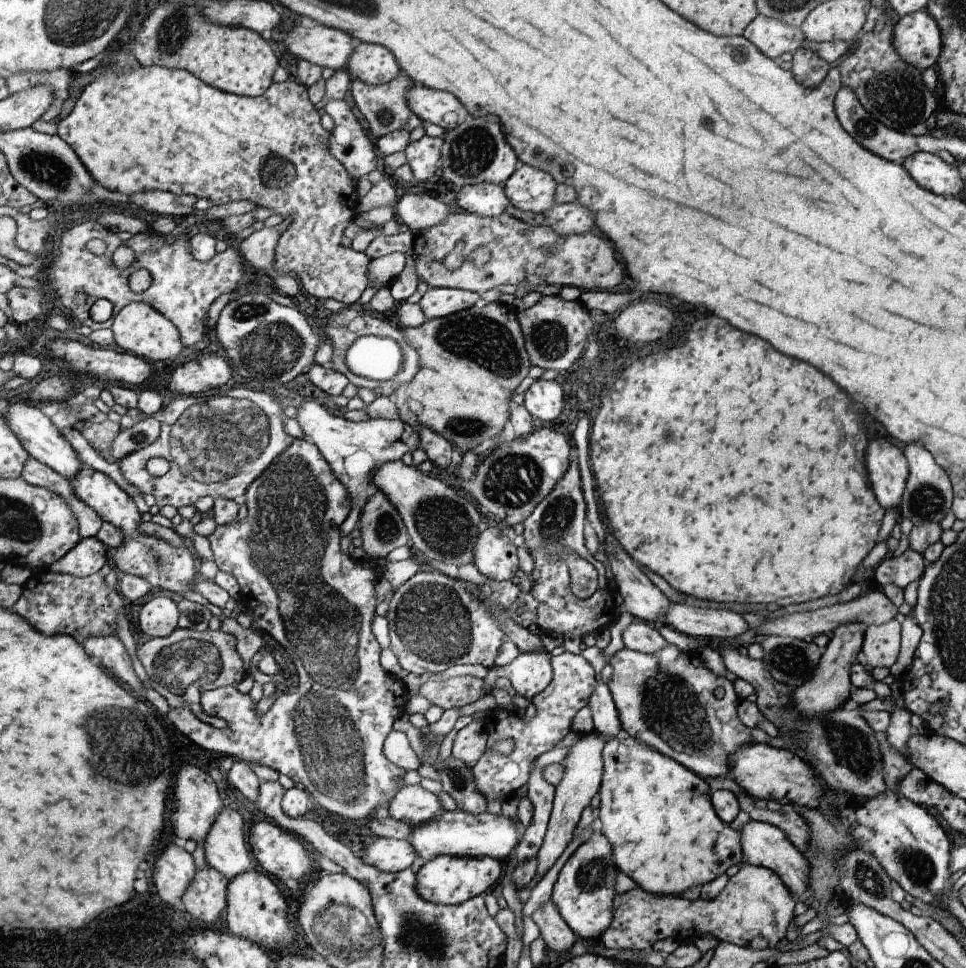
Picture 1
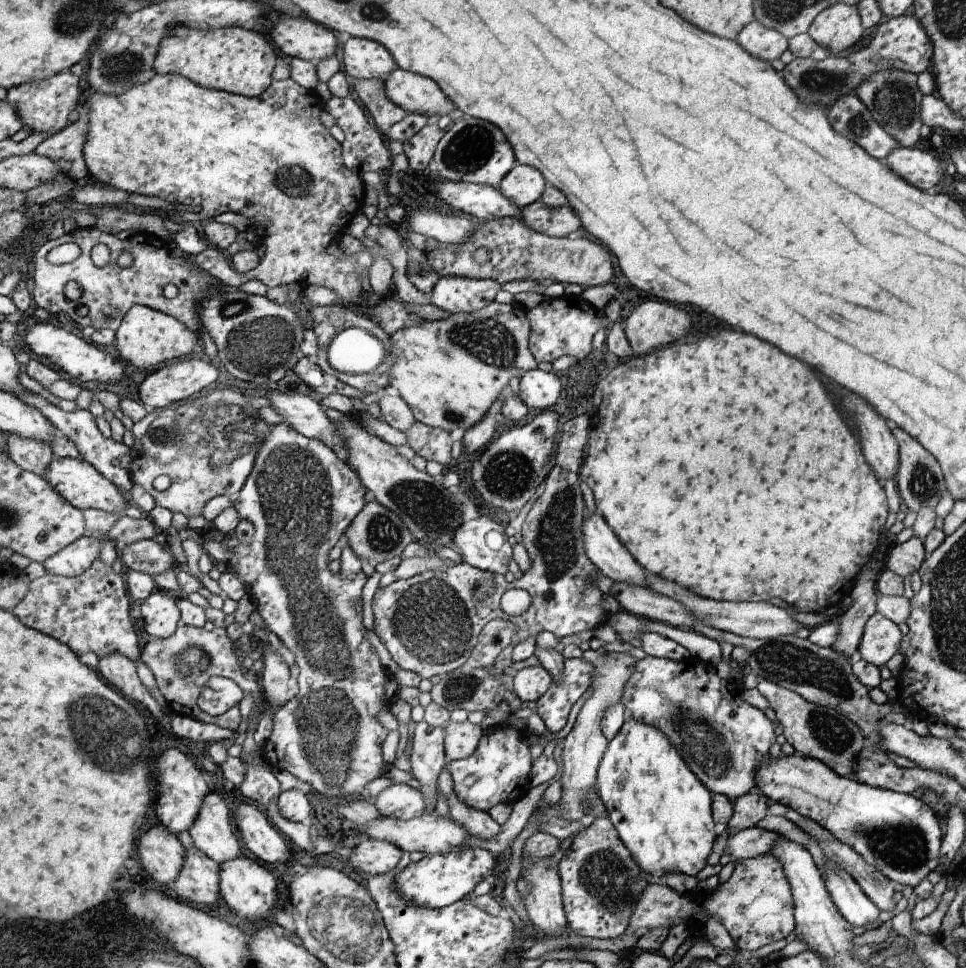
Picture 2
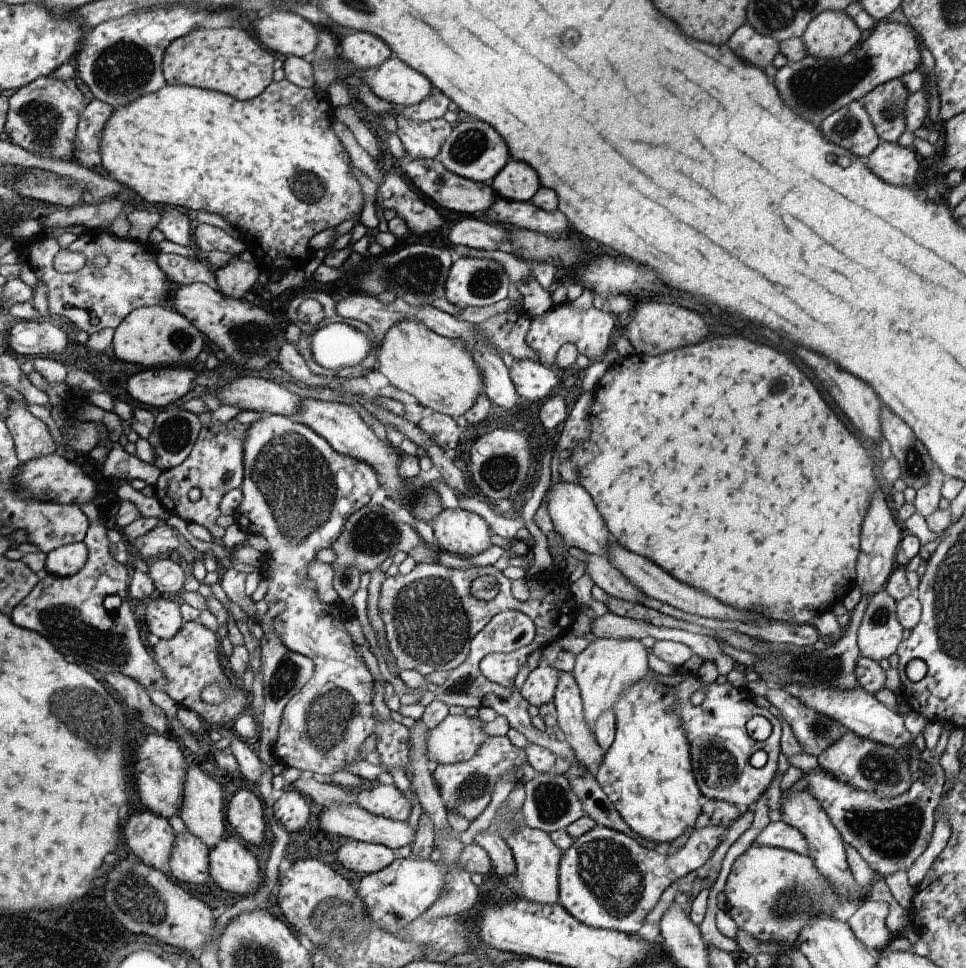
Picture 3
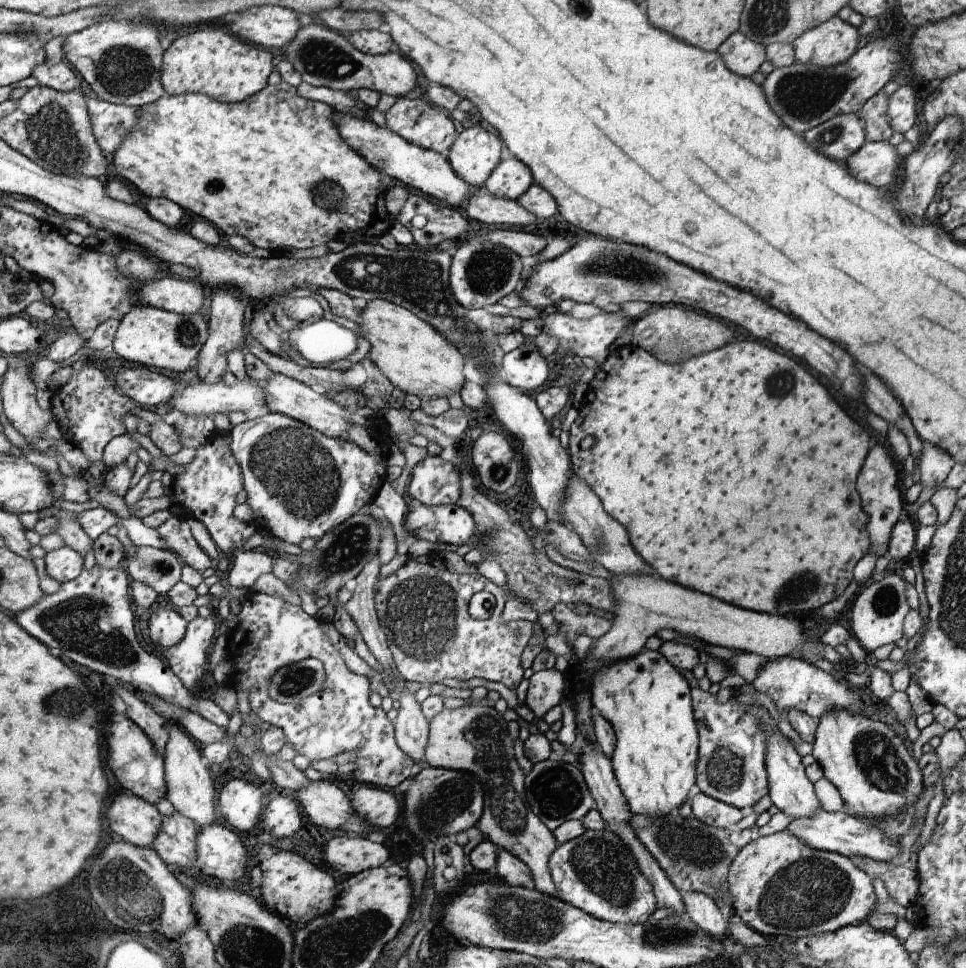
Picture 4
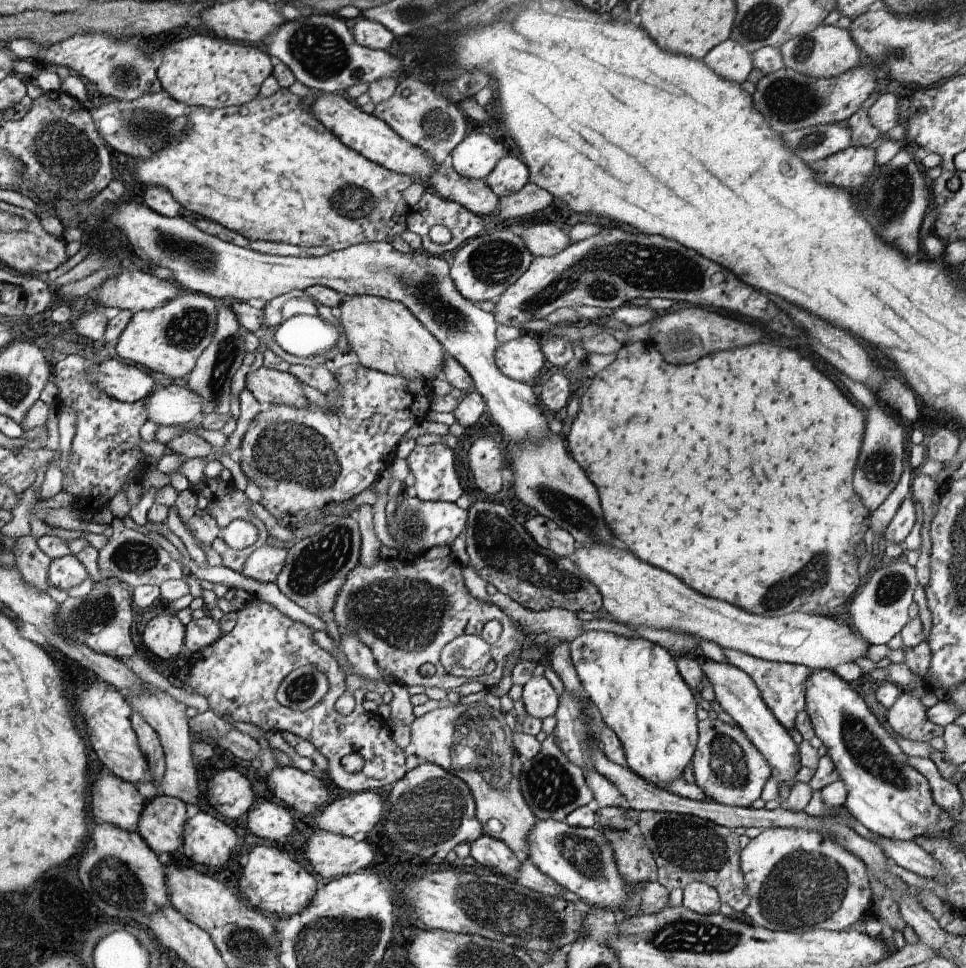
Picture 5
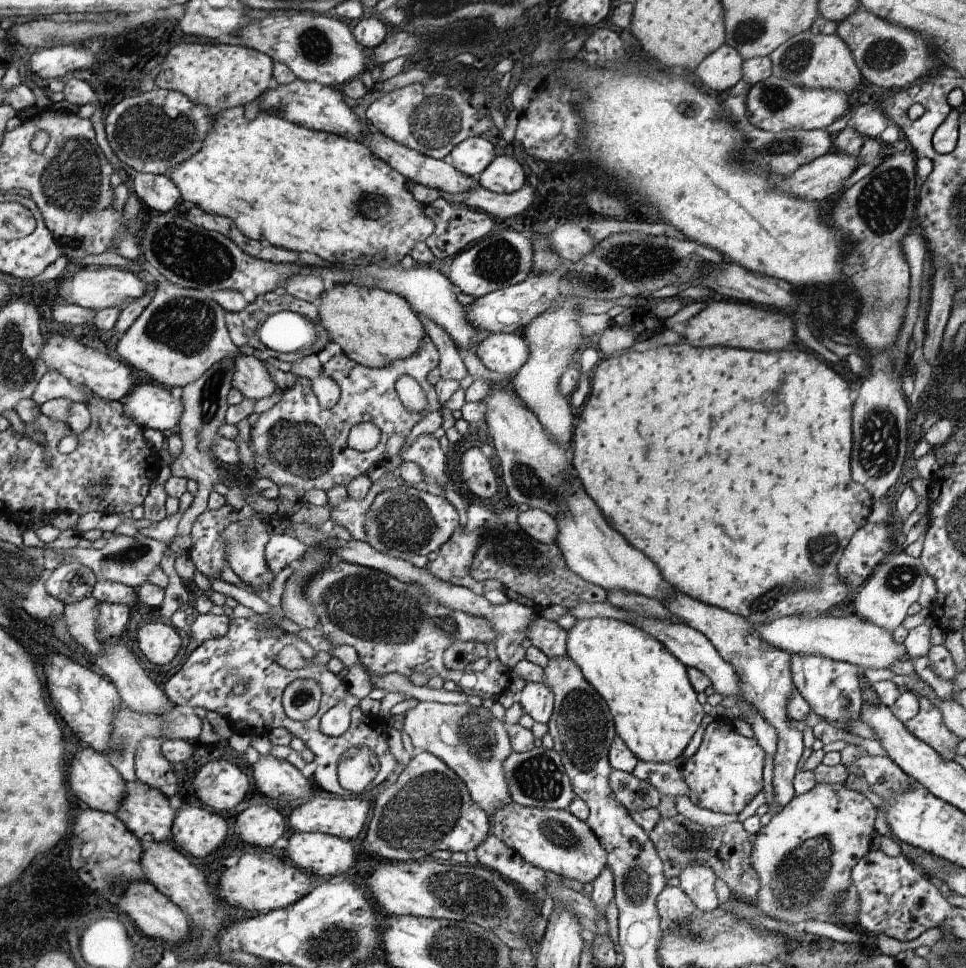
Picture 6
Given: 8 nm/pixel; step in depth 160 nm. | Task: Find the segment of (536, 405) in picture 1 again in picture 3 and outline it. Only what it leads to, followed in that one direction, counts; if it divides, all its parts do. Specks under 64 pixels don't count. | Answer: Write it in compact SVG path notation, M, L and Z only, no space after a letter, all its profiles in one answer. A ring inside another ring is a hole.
M516 359L509 369L509 377L520 396L532 402L550 397L558 382L556 372L539 360Z

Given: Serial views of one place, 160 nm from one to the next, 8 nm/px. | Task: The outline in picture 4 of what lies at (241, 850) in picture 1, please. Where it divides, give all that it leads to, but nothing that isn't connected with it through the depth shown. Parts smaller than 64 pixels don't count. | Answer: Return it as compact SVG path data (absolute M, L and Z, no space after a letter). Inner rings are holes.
M178 724L169 726L169 737L164 750L165 778L168 782L166 798L174 805L176 811L193 819L198 827L214 824L216 818L216 790L214 782L208 776L202 756L190 736Z

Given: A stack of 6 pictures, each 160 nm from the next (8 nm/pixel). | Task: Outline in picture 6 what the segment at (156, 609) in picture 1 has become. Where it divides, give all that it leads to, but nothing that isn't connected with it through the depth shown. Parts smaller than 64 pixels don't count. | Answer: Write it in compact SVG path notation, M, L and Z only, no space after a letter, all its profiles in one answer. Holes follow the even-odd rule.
M150 622L138 632L138 648L152 664L164 666L180 652L181 634L170 623Z

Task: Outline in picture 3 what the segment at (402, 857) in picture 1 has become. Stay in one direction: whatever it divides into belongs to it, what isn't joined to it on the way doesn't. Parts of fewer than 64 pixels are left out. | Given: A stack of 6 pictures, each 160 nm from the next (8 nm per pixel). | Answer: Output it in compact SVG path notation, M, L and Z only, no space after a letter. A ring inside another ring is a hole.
M348 839L336 854L342 866L356 874L377 873L396 860L390 847L354 839Z

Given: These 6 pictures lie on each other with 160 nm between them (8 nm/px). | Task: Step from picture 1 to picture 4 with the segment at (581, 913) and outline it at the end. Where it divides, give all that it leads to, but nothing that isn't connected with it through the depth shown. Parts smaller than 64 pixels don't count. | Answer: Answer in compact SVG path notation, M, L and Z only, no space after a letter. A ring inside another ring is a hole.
M698 793L691 802L692 815L711 827L734 829L743 816L739 808ZM606 828L599 831L586 829L580 836L558 845L550 857L549 867L557 888L556 896L594 918L611 923L644 924L658 907L653 883L640 870L636 856L620 836Z

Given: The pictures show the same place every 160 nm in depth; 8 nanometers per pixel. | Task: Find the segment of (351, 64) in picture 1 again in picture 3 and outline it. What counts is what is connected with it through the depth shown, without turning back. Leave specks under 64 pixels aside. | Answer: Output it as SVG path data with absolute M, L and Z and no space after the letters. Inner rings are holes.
M357 31L341 40L340 58L352 62L354 70L362 70L380 66L387 58L394 56L391 48L375 34Z

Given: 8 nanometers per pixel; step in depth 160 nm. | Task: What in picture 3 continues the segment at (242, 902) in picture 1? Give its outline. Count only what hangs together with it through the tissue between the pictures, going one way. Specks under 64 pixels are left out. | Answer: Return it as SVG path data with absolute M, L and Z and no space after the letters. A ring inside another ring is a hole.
M234 835L210 849L209 874L222 889L238 894L254 893L262 883L256 858Z

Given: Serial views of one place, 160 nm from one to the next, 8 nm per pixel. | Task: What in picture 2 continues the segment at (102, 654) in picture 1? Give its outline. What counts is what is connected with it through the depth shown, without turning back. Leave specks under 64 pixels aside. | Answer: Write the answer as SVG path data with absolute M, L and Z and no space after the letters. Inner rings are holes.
M110 655L99 660L99 672L112 686L117 686L126 698L132 702L142 704L145 710L150 710L156 718L162 718L164 713L162 707L150 695L149 690L144 686L136 673L136 665L125 656Z

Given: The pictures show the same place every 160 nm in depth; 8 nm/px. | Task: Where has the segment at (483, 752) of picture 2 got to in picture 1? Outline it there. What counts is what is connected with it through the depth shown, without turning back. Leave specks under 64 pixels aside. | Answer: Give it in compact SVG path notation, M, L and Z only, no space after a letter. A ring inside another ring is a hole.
M564 653L553 658L554 678L552 684L532 699L536 709L536 716L529 722L518 718L514 712L498 708L491 717L495 721L487 729L486 750L480 760L471 766L472 778L478 792L486 800L497 800L504 803L508 797L514 796L516 791L529 782L534 760L545 752L554 749L558 740L562 740L570 732L570 722L574 714L588 704L597 688L598 681L594 668L582 655ZM504 738L511 738L514 749L510 754L494 751L494 746Z

